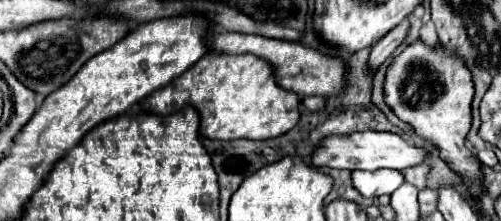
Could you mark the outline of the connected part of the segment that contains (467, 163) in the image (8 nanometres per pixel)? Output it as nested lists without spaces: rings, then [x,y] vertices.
[[[415,41],[393,57],[383,81],[383,97],[391,111],[413,127],[415,135],[431,141],[439,149],[439,157],[453,169],[463,185],[467,185],[473,203],[481,203],[485,193],[481,163],[465,147],[465,137],[471,127],[471,101],[473,79],[465,61],[445,47],[433,47],[423,41]]]

